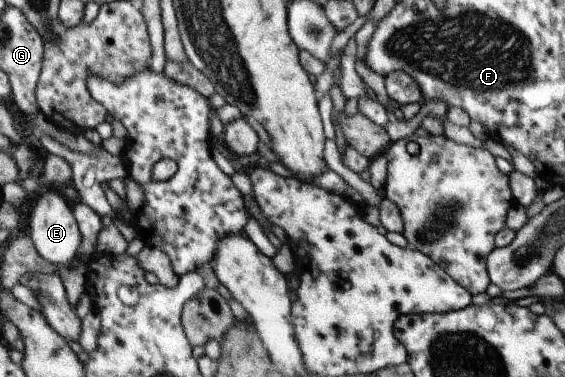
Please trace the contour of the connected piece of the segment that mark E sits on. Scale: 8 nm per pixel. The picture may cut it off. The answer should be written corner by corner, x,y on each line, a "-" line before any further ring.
46,191
35,201
35,206
29,215
30,235
37,252
50,263
56,265
74,265
79,256
79,248
83,241
79,222
67,204
67,200
54,191

